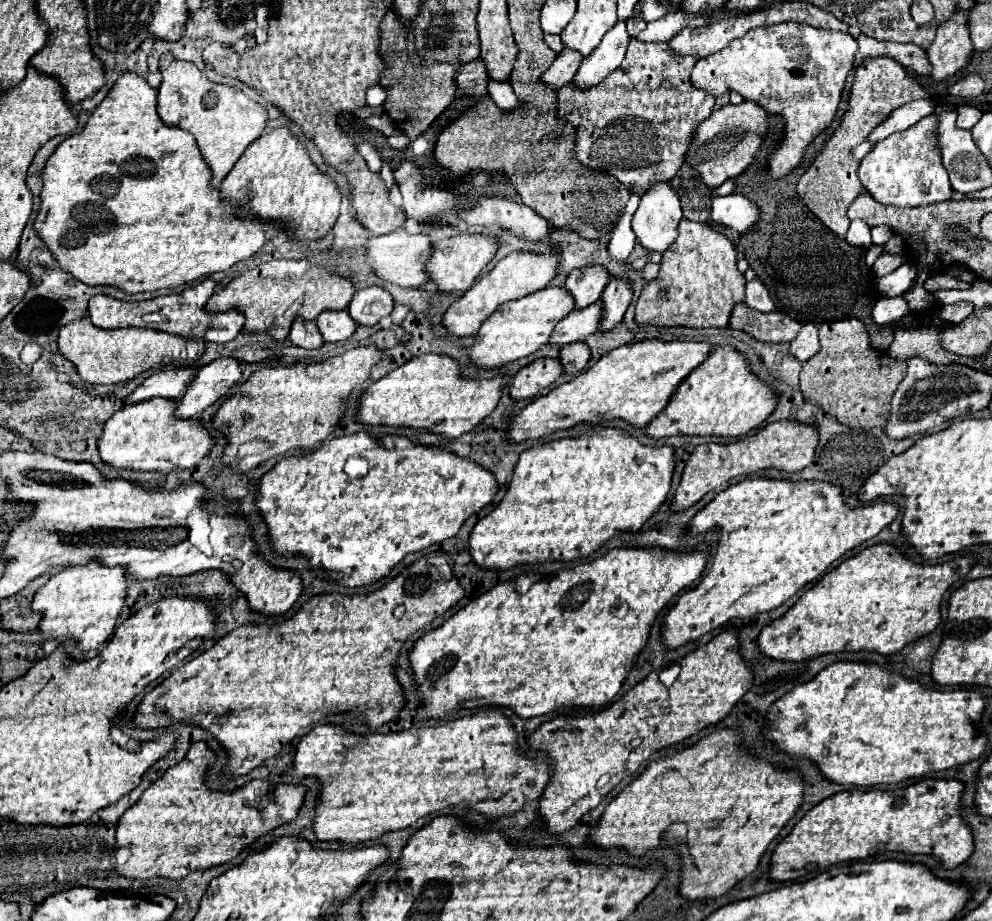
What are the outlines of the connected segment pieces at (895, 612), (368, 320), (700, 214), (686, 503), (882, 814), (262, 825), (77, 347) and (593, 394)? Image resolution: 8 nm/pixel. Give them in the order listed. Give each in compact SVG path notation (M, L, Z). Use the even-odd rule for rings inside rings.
M880 543L874 547L866 547L854 557L842 561L836 569L826 573L812 589L808 589L796 605L782 617L774 619L766 625L756 643L758 651L776 661L794 661L802 663L808 659L816 659L826 653L856 653L868 651L878 655L892 655L912 641L932 633L940 623L940 601L950 585L962 579L972 569L972 557L956 557L938 565L916 565L906 559L894 545Z
M378 285L358 289L348 305L350 317L360 325L376 325L382 317L390 315L394 301L390 293Z
M682 165L678 173L670 179L670 185L680 197L684 219L704 221L704 217L708 217L708 205L712 203L712 195L710 189L702 185L700 175L694 169Z
M796 421L768 423L758 433L740 437L726 445L722 445L722 443L698 445L692 451L692 455L684 467L680 485L670 503L670 511L684 511L684 509L692 507L694 503L698 503L706 493L726 485L728 481L732 481L736 477L742 477L742 475L752 475L762 469L778 469L784 473L796 473L814 461L814 451L816 451L816 429L812 429L810 425L796 423Z
M920 779L914 785L908 785L904 789L892 789L892 791L840 791L816 807L812 807L792 829L788 837L784 837L778 847L772 853L770 861L770 881L796 881L808 873L808 865L814 863L820 869L826 869L836 863L844 861L860 861L870 855L870 849L886 849L888 843L894 843L892 849L898 853L908 855L932 855L940 861L944 869L954 869L962 861L966 861L974 851L972 831L966 827L964 819L960 817L960 797L962 797L964 785L956 779Z
M194 743L186 757L172 765L118 821L116 845L130 849L130 859L116 871L128 879L184 879L192 871L206 871L230 863L248 845L296 819L306 789L302 785L270 785L250 781L234 793L214 793L204 785L204 773L214 763L206 743Z
M88 317L80 321L72 321L64 325L58 333L58 351L74 363L78 375L86 383L126 383L136 375L148 369L168 367L176 363L180 353L184 351L188 341L180 341L180 337L168 337L168 333L160 333L154 329L96 329Z
M638 341L622 345L608 355L600 357L588 371L576 375L572 381L562 383L548 395L536 397L520 413L510 419L506 441L522 443L528 439L544 439L554 431L572 429L580 423L596 425L608 419L622 419L632 427L646 427L672 397L672 389L696 369L710 353L710 343L696 341Z

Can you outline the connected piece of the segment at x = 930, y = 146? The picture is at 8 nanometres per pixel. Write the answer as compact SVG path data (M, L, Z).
M928 115L910 129L894 133L884 141L878 141L862 159L858 169L860 181L870 195L884 205L896 207L920 207L930 203L942 203L952 199L954 191L948 181L948 173L940 161L936 149L936 117Z

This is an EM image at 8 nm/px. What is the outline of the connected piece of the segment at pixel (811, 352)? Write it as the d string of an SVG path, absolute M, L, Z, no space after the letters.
M804 323L804 329L800 329L796 341L790 343L790 355L800 361L806 363L810 357L814 357L820 351L820 341L818 341L818 329L812 323Z

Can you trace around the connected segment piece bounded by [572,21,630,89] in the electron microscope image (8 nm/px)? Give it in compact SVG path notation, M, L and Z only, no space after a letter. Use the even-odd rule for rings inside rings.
M618 21L616 27L604 35L600 45L588 57L582 59L572 79L572 85L576 85L578 89L590 89L598 85L604 77L608 77L614 69L620 67L626 55L628 41L630 35L626 31L626 23Z

